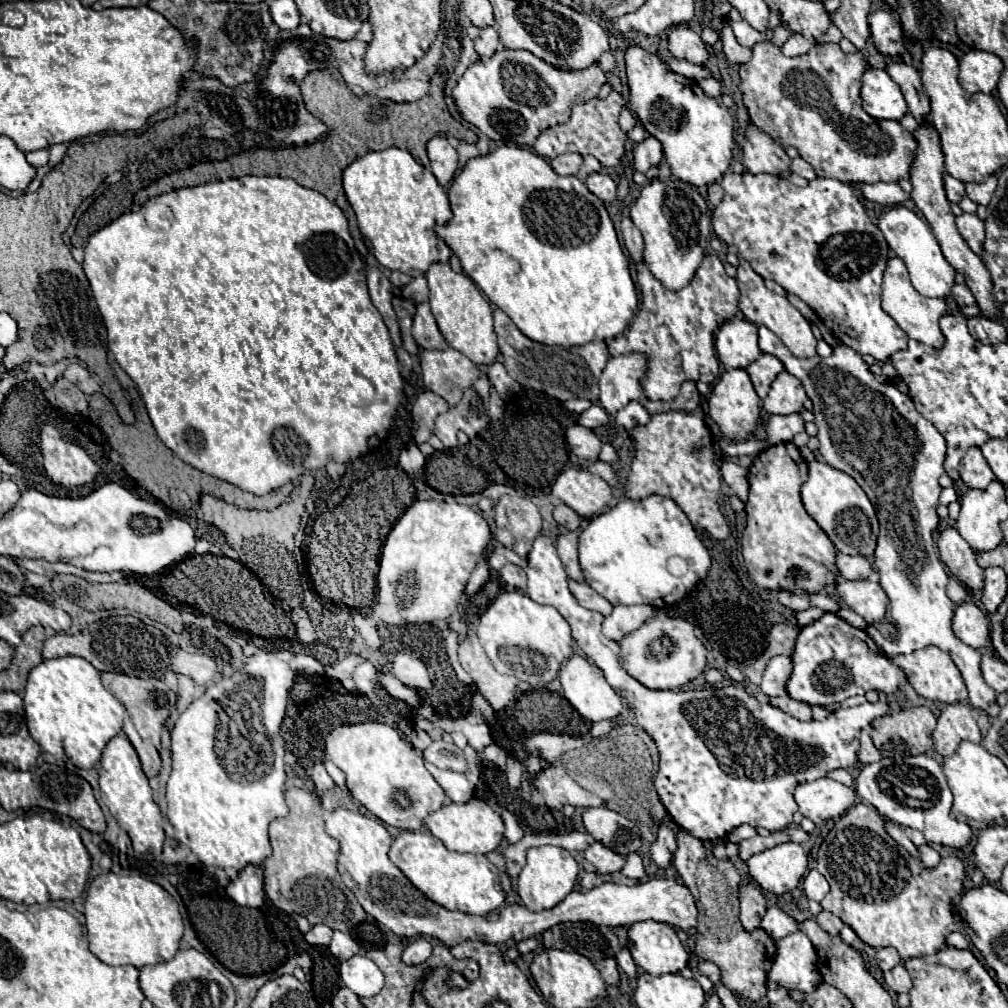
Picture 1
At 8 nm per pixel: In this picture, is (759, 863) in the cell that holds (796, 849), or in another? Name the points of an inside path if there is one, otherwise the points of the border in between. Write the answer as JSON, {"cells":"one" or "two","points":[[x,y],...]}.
{"cells":"one","points":[[760,862]]}

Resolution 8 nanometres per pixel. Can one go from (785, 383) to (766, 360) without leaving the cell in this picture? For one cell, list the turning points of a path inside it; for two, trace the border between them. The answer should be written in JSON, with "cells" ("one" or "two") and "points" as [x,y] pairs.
{"cells":"two","points":[[762,400],[766,398],[766,396],[768,395],[768,392],[770,391],[770,386],[772,385],[772,382],[776,379],[776,376],[785,371]]}

